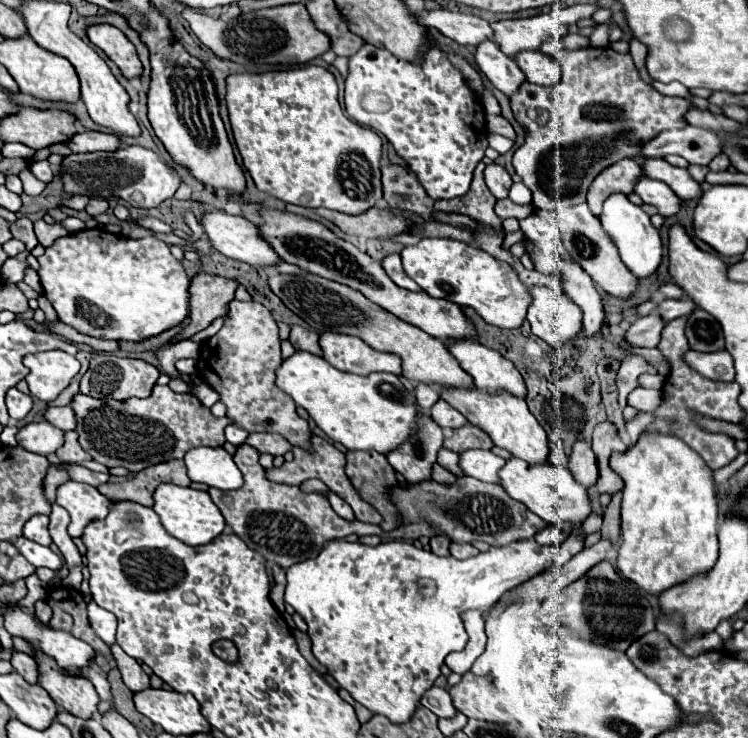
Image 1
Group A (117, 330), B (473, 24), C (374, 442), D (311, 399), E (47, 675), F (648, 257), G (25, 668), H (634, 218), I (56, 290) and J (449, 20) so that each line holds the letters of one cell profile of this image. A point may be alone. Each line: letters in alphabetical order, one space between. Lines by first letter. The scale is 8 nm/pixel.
A I
B J
C D
E
F H
G

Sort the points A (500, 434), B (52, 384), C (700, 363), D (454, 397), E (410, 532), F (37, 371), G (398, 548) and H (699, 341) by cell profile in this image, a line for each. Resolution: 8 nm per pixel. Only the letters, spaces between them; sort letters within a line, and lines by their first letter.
A D
B F
C
E
G
H

